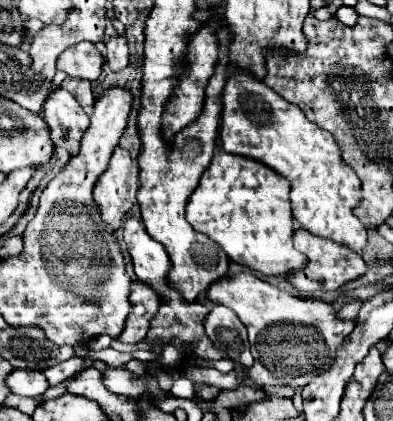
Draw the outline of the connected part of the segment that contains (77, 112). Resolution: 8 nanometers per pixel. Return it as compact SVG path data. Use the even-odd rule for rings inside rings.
M66 89L54 91L44 103L42 117L50 127L56 147L66 149L72 157L78 155L78 145L86 127L90 125L90 119L74 95Z

